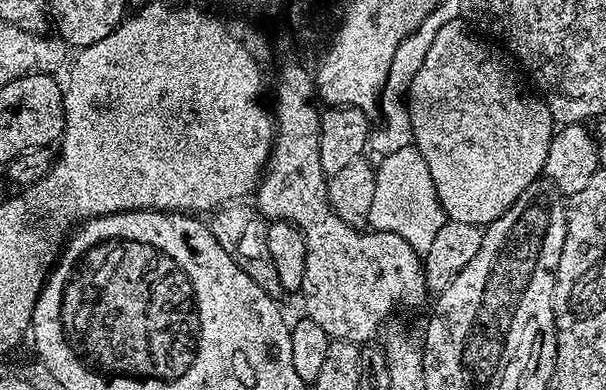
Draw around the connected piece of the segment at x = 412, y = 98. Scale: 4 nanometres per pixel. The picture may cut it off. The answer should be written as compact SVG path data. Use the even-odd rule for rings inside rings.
M463 18L455 19L446 25L442 25L442 29L438 29L438 33L434 36L434 42L430 45L429 52L426 53L426 61L422 61L422 69L418 69L418 77L414 77L414 85L410 85L408 90L408 108L410 109L414 145L422 153L422 157L430 169L430 175L434 181L434 189L438 193L438 201L442 205L445 216L448 219L466 221L466 225L478 225L481 228L493 223L498 217L502 217L502 213L506 213L506 209L510 209L510 205L514 205L517 197L534 180L541 178L546 165L546 153L550 153L550 141L554 134L554 124L550 109L529 84L528 88L520 80L521 72L518 70L517 64L503 50L501 50L502 52L495 51L491 47L491 45L493 46L491 42L488 42L488 44L483 43L483 41L488 42L481 38Z

